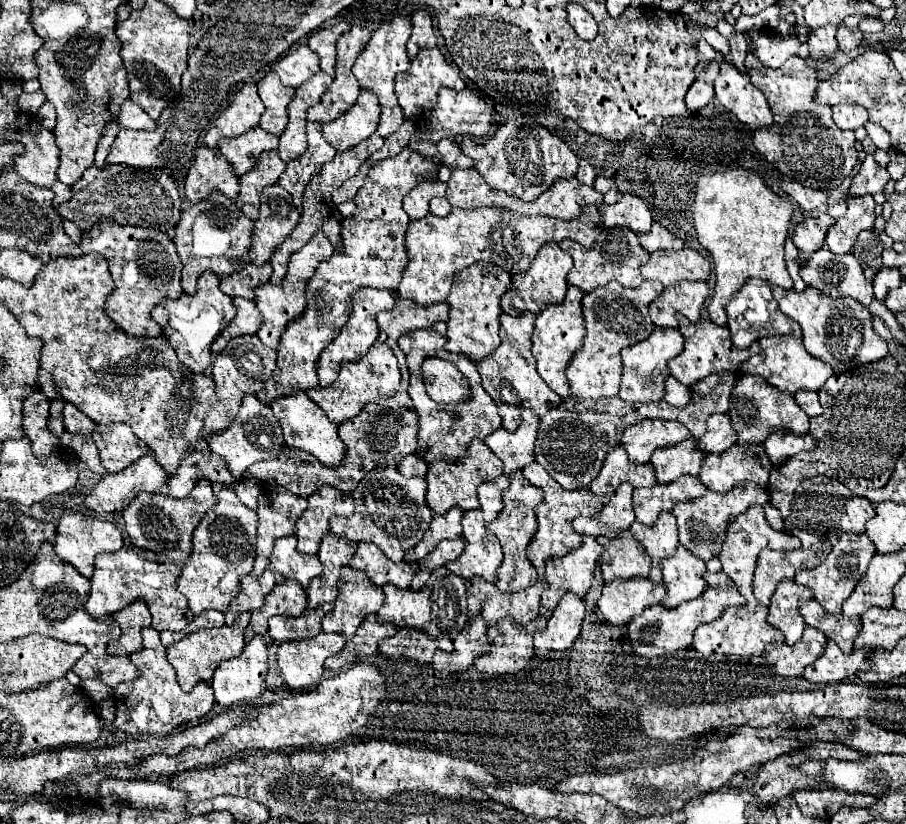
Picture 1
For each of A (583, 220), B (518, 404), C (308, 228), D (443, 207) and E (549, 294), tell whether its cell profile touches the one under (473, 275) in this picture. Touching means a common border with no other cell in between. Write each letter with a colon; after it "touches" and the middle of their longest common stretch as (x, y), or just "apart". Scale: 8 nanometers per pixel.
A: touches (472, 264)
B: touches (499, 338)
C: apart
D: apart
E: touches (504, 293)

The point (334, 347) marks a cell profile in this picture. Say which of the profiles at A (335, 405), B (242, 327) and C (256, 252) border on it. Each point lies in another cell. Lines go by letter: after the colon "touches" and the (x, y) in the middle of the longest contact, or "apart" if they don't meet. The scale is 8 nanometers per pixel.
A: touches (348, 361)
B: apart
C: apart

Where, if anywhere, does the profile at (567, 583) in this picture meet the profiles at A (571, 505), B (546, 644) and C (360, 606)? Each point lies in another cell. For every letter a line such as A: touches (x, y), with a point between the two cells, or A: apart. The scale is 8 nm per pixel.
A: touches (566, 553)
B: touches (573, 592)
C: apart

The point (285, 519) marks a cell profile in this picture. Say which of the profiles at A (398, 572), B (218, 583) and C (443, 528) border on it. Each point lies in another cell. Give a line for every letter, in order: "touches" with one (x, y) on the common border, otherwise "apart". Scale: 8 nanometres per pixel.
A: apart
B: touches (255, 540)
C: apart

